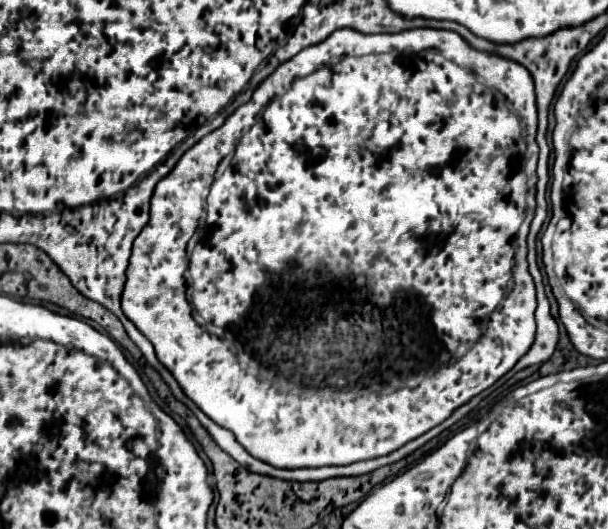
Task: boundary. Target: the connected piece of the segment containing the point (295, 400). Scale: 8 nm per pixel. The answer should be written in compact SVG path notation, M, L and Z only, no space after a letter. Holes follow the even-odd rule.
M418 28L418 30L404 30L404 32L402 32L402 34L354 34L354 30L338 30L338 32L334 32L334 34L330 34L330 36L328 36L328 38L326 38L326 40L324 40L324 42L320 42L320 44L314 44L314 46L310 46L310 48L306 48L306 50L302 50L302 52L298 52L298 54L296 54L296 56L294 56L294 58L290 58L290 60L288 60L288 62L284 62L284 64L280 64L280 66L278 66L278 68L276 68L276 72L274 72L274 74L270 74L270 76L268 76L268 78L266 78L266 80L264 80L264 82L262 82L262 84L260 84L260 86L258 86L258 88L256 88L256 90L254 90L254 94L252 94L252 98L250 98L250 102L246 102L246 104L244 104L244 106L240 106L240 108L238 108L238 110L236 110L236 112L234 112L234 114L232 114L232 116L230 116L230 118L228 118L228 120L226 120L226 122L224 122L224 126L222 126L222 128L218 128L218 130L214 130L214 132L210 132L210 134L208 134L208 136L204 136L204 138L202 138L202 140L200 140L200 142L198 142L198 144L194 144L194 146L192 146L192 148L190 148L190 150L188 150L188 152L186 152L186 154L184 154L184 156L182 156L182 158L180 158L180 160L178 160L178 164L176 164L176 166L174 166L174 170L172 170L172 172L170 172L170 174L168 174L168 176L166 176L166 178L162 178L162 180L160 180L160 182L158 182L158 184L156 184L156 188L154 188L154 194L152 194L152 198L150 198L150 222L148 222L148 224L146 224L146 226L144 226L144 228L142 228L142 232L140 232L140 234L138 234L138 238L136 238L136 240L134 240L134 248L132 248L132 256L130 256L130 266L128 266L128 272L126 272L126 274L128 274L128 280L126 280L126 286L124 286L124 294L122 294L122 310L124 310L124 314L126 314L126 316L128 316L128 318L130 318L130 320L132 320L132 322L134 322L134 324L136 324L136 326L138 326L138 330L142 330L142 334L146 334L146 338L150 338L150 342L152 342L152 344L154 344L154 350L156 350L156 356L158 356L158 360L160 360L160 362L162 362L162 364L164 364L164 366L166 366L166 368L168 368L168 370L170 370L170 372L172 372L172 376L174 376L174 378L176 378L176 382L178 382L178 384L180 384L180 386L182 386L182 390L184 390L184 394L186 394L186 396L190 396L190 400L192 400L192 402L194 402L194 404L198 404L198 408L200 408L200 410L202 410L202 412L204 412L204 414L208 414L208 416L210 416L210 418L212 418L212 420L214 420L214 422L218 422L218 424L220 424L220 426L224 426L224 428L228 428L228 430L230 430L230 432L232 432L232 434L234 434L234 436L236 436L236 440L238 440L238 442L240 442L240 444L242 444L242 446L244 446L244 450L248 450L248 454L252 454L252 456L254 456L254 458L258 458L258 460L264 460L264 462L268 462L268 464L272 464L272 466L276 466L276 468L318 468L318 466L342 466L342 464L352 464L352 462L360 462L360 460L370 460L370 458L378 458L378 456L386 456L386 454L390 454L390 452L394 452L394 450L398 450L398 448L400 448L400 446L404 446L404 444L406 444L406 442L410 442L410 440L414 440L414 438L418 438L418 436L422 436L422 434L424 434L424 432L428 432L428 430L430 430L430 428L434 428L434 426L438 426L438 424L440 424L440 422L444 422L444 420L446 420L446 418L448 418L448 416L450 416L450 414L452 414L452 412L454 412L454 410L456 410L456 408L460 408L460 406L462 406L462 404L466 404L466 402L468 402L468 400L470 400L470 398L474 398L474 396L476 396L476 394L480 394L480 392L484 392L484 390L486 390L486 388L490 388L490 386L492 386L492 384L494 384L494 382L496 382L496 380L498 380L498 378L502 378L502 376L504 376L504 374L506 374L506 372L508 372L508 370L510 370L510 368L512 368L512 366L514 366L514 364L516 364L516 362L518 362L518 360L520 360L520 358L522 358L522 356L524 356L524 354L526 354L526 352L528 352L528 350L530 350L530 346L532 346L532 342L534 342L534 330L536 330L536 322L534 322L534 306L536 306L536 292L534 292L534 290L535 290L535 284L534 284L534 281L533 281L533 278L530 278L530 274L528 274L528 262L527 262L527 253L528 253L528 248L527 248L527 235L528 235L528 226L530 226L530 222L532 222L532 216L534 216L534 212L535 212L535 209L536 209L536 182L537 182L537 178L532 178L532 179L531 179L531 181L530 181L530 182L528 182L528 178L527 178L527 177L526 177L526 174L524 174L524 168L525 168L525 167L537 167L537 162L538 162L538 154L539 154L539 147L538 147L538 145L537 145L537 142L536 142L536 134L537 134L537 127L538 127L538 110L536 110L536 102L534 102L534 82L530 82L530 74L526 74L526 70L522 70L522 66L516 66L516 62L506 62L506 58L498 58L498 56L494 56L494 54L484 54L484 52L478 52L478 50L474 50L474 48L470 48L470 46L468 46L468 44L466 44L466 42L464 42L464 40L462 40L462 38L460 38L460 36L458 36L458 34L454 34L454 32L450 32L450 30L430 30L430 28ZM196 232L198 232L198 244L196 244L196 248L194 248L194 252L192 252L192 258L190 258L190 268L192 268L192 278L194 278L194 294L192 294L192 306L194 306L194 308L196 308L196 310L198 310L198 314L200 314L200 316L202 316L202 318L204 318L204 322L206 322L206 324L214 324L214 326L220 326L220 328L224 328L224 330L226 330L226 340L230 340L230 342L232 342L232 346L230 346L230 344L228 344L228 342L226 342L226 340L222 340L222 338L218 338L218 336L214 336L214 334L210 334L210 332L208 332L208 330L206 330L206 328L204 328L204 326L200 326L200 324L198 324L198 322L196 322L196 320L194 320L194 316L192 316L192 308L190 308L190 304L188 304L188 300L186 300L186 280L184 280L184 272L186 272L186 269L188 269L188 266L189 266L189 258L188 258L188 255L187 255L187 251L186 251L186 249L187 249L187 246L188 246L188 240L190 240L190 238L192 238L192 236L194 236L194 234L196 234ZM480 322L486 322L486 324L488 324L488 326L486 326L486 334L482 334L482 336L480 336ZM460 342L474 342L474 344L472 344L472 348L470 348L470 350L468 350L468 352L466 352L466 354L464 354L464 356L460 356L460 358L456 358L456 360L452 360L452 362L448 362L448 360L446 360L446 358L450 358L450 354L452 354L452 350L456 350L456 348L452 348L452 346L460 346ZM340 370L342 370L342 372L350 372L350 370L378 370L378 372L380 372L380 370L384 370L384 372L394 372L394 374L388 374L388 376L390 376L390 380L392 380L392 376L398 376L398 382L402 382L402 380L404 380L404 378L408 378L408 376L414 376L414 374L418 374L418 372L420 372L420 376L424 376L424 378L422 378L422 380L420 380L420 384L418 384L418 386L416 386L416 388L406 388L406 386L400 386L400 388L398 388L398 390L394 390L394 394L382 394L382 390L372 390L372 386L370 386L370 390L368 390L368 386L366 386L366 384L368 384L368 380L366 380L366 382L362 382L362 380L360 380L360 382L354 382L354 388L350 388L350 386L352 386L352 384L348 384L348 382L346 382L346 384L338 384L338 382L336 382L336 374L334 374L334 372L340 372Z

